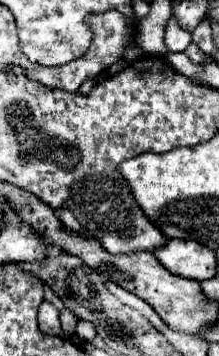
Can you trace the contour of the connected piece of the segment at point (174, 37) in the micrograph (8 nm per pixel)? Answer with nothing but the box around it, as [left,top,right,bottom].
[164,18,192,52]

